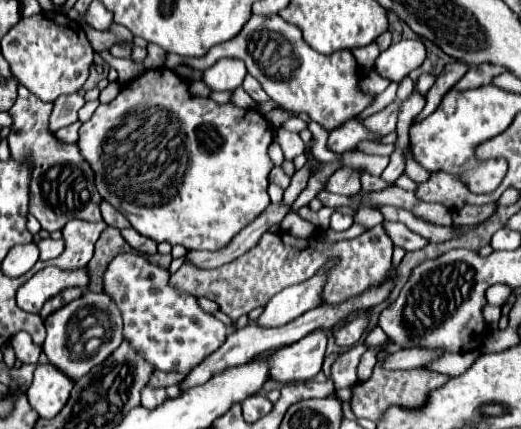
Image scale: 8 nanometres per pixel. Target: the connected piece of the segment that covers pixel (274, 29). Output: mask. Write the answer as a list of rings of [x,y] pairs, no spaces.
[[[252,16],[244,26],[244,32],[228,40],[228,44],[218,44],[202,58],[180,58],[176,54],[168,54],[166,66],[174,68],[182,62],[202,70],[210,68],[220,58],[244,60],[248,72],[262,84],[264,92],[272,100],[288,110],[310,114],[310,118],[324,130],[338,128],[350,116],[356,116],[366,106],[370,106],[374,100],[372,94],[364,94],[358,88],[358,64],[350,50],[338,50],[332,56],[324,56],[302,40],[300,28],[288,24],[280,16]]]

